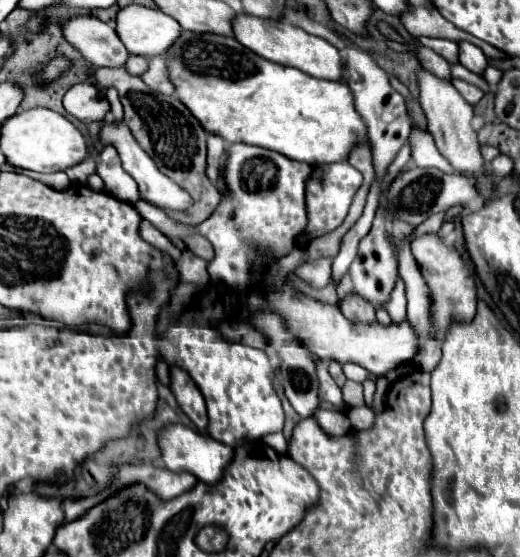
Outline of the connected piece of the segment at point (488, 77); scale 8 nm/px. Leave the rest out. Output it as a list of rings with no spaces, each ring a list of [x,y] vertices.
[[[488,66],[484,71],[483,78],[489,84],[491,91],[495,90],[495,87],[500,82],[503,72],[494,66]]]

